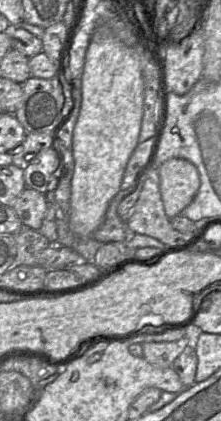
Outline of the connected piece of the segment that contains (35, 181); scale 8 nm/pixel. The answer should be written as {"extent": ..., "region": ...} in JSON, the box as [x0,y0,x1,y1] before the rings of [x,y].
{"extent":[23,147,59,193],"region":[[[50,147],[40,150],[23,169],[26,188],[46,193],[52,174],[57,169],[59,159],[57,152]]]}

